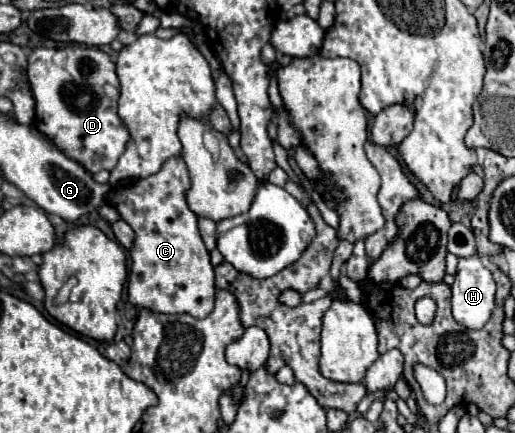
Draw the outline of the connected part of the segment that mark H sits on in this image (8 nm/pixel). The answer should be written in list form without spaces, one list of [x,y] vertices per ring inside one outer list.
[[[480,256],[460,258],[452,284],[452,314],[466,328],[482,328],[496,306],[496,282]]]

